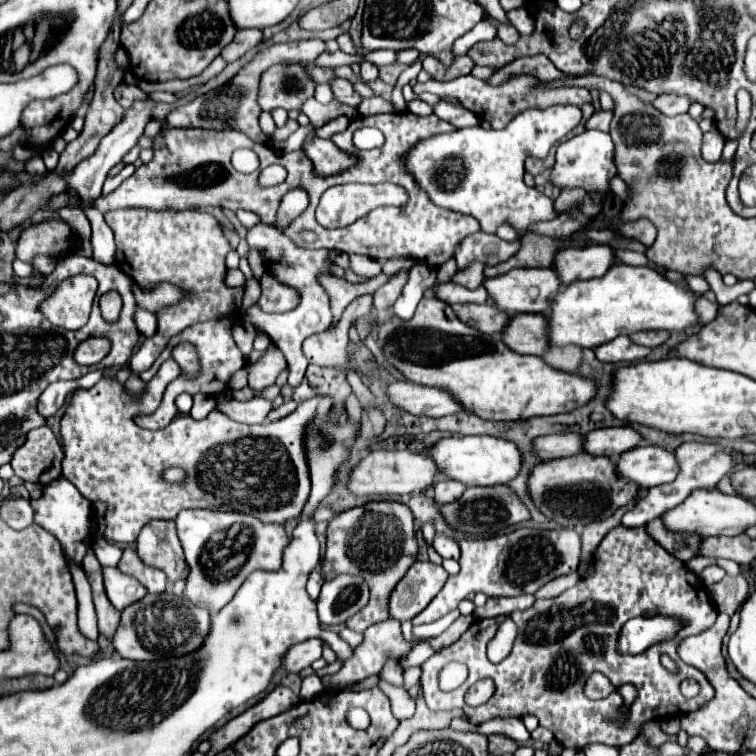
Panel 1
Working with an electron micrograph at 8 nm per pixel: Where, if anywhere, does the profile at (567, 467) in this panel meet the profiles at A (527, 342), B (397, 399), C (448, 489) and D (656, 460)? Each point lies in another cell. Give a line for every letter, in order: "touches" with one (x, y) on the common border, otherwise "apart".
A: apart
B: apart
C: apart
D: touches (626, 478)

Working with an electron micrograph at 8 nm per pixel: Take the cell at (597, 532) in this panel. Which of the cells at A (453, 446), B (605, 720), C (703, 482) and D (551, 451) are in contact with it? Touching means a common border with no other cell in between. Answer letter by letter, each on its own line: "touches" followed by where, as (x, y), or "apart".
A: apart
B: touches (602, 539)
C: touches (631, 509)
D: apart

